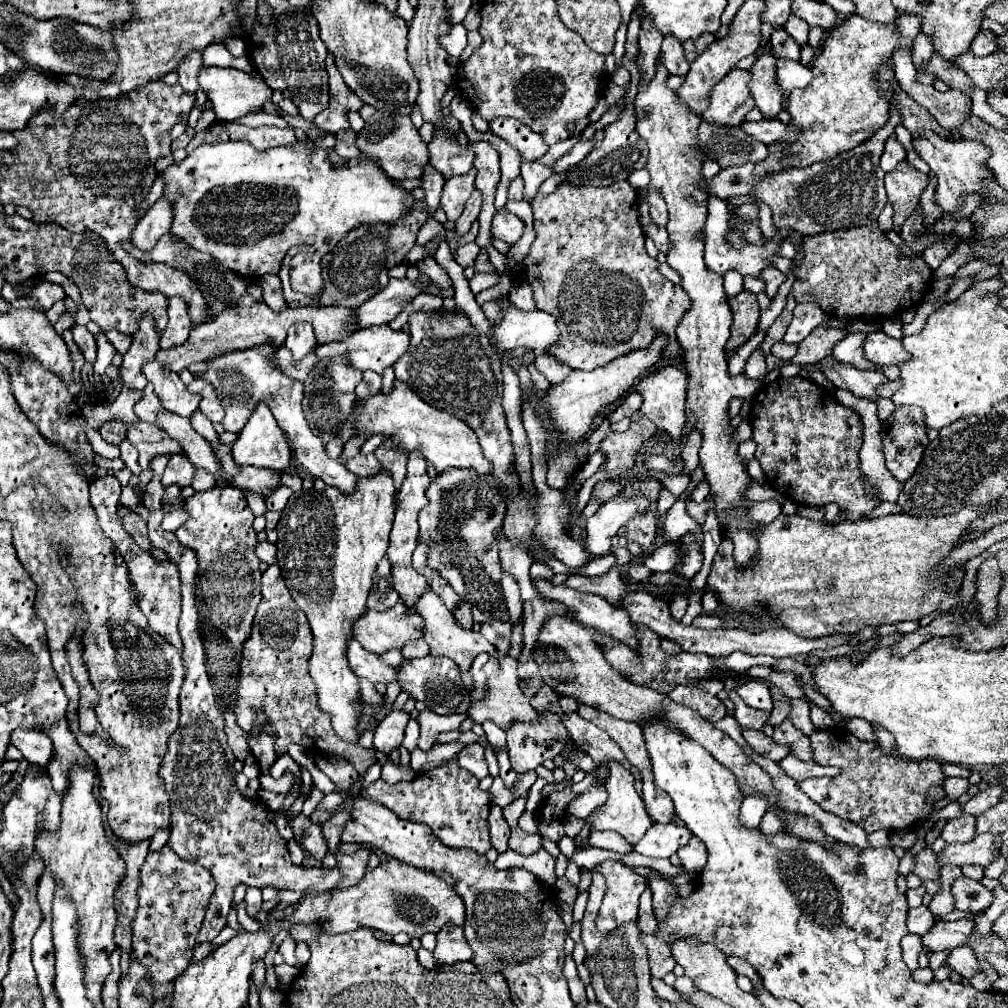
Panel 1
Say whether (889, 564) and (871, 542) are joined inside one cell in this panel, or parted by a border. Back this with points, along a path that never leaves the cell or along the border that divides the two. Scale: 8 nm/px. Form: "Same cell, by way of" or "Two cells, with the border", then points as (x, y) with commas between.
Same cell, by way of (878, 553)

